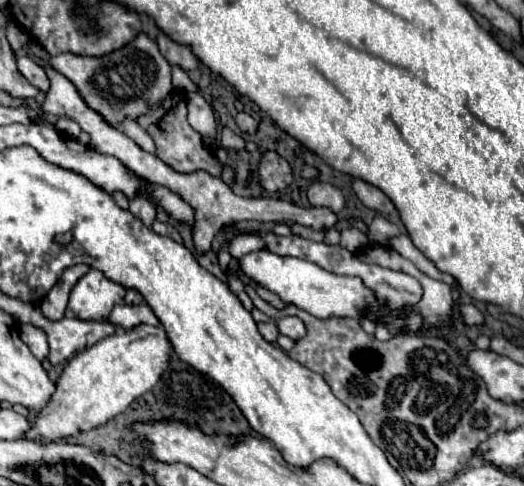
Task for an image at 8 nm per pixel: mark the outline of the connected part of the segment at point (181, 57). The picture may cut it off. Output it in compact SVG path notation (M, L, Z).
M160 33L158 39L156 39L158 47L160 47L160 53L166 57L166 61L170 65L178 65L182 67L184 71L194 71L198 67L198 59L194 57L194 53L190 51L190 47L186 45L180 45L176 41L172 41L168 35Z

